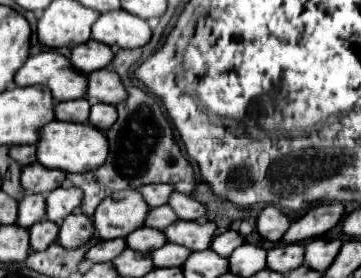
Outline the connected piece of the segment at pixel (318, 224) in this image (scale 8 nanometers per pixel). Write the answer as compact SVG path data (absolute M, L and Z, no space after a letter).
M321 204L311 208L305 216L291 222L287 232L283 234L281 242L285 244L299 244L311 238L319 238L327 234L343 216L343 204Z

